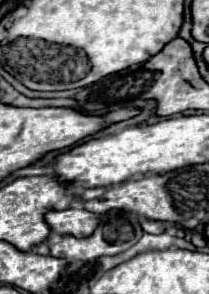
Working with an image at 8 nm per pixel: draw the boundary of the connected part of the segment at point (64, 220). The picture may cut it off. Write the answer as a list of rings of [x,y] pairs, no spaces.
[[[53,210],[45,214],[45,222],[55,234],[71,234],[75,238],[85,238],[95,232],[99,226],[99,216],[91,214],[89,210]]]

